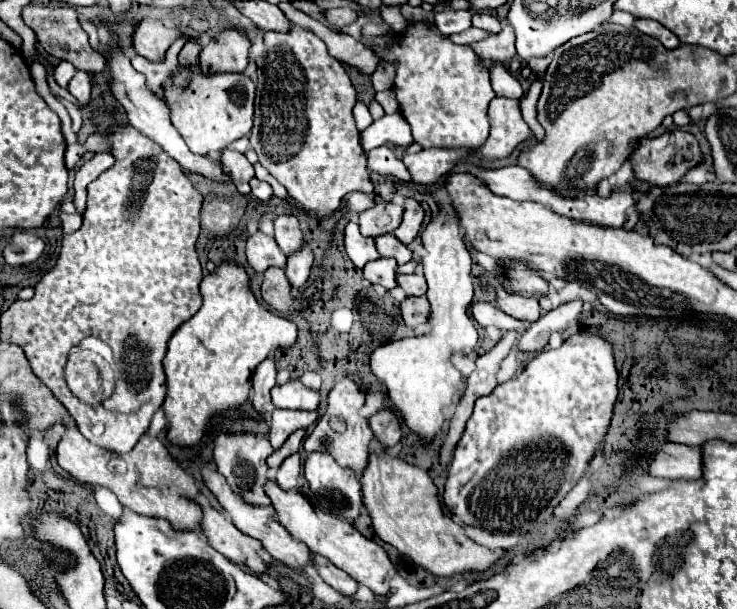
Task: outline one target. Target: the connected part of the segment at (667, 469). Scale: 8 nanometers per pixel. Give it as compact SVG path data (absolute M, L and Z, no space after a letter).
M665 442L655 450L653 458L649 460L647 474L669 480L697 480L701 478L701 450L693 446Z

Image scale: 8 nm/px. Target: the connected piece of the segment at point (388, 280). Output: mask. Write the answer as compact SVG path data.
M379 258L375 262L369 262L363 268L363 276L371 284L381 284L385 290L391 290L391 288L397 286L397 282L395 282L395 268L397 268L395 260Z

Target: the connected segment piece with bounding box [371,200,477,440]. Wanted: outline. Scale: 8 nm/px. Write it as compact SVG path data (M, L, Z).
M439 200L437 208L437 214L431 216L431 222L421 232L427 250L421 264L429 284L427 298L431 304L431 334L389 342L371 354L371 370L385 384L389 404L397 408L413 432L427 440L441 432L445 424L441 410L453 402L453 394L461 382L461 372L451 364L451 354L457 350L467 352L477 344L477 330L469 316L469 304L473 300L471 254L459 230L457 212L451 202Z

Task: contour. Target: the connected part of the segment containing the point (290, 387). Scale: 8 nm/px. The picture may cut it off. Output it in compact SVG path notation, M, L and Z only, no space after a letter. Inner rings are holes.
M289 380L285 384L277 384L271 390L271 398L275 408L301 408L301 410L317 410L321 396L317 390L303 386L301 380Z

